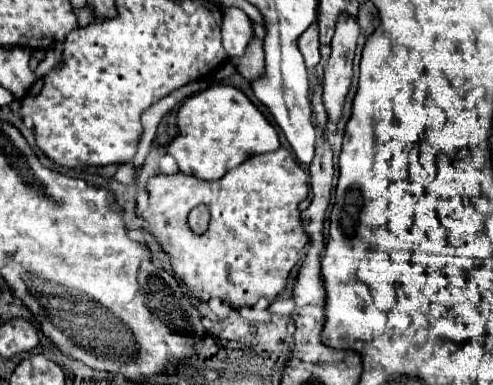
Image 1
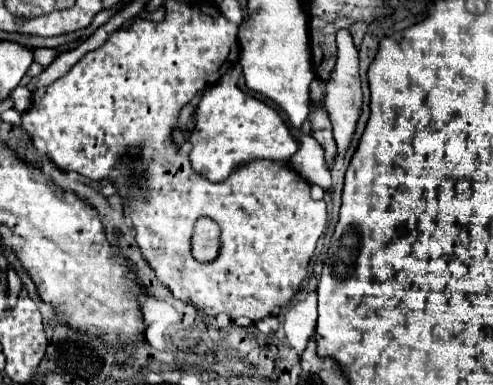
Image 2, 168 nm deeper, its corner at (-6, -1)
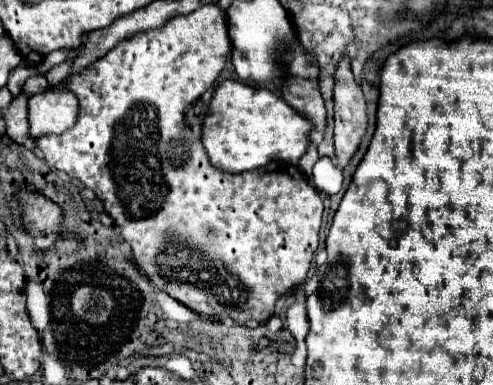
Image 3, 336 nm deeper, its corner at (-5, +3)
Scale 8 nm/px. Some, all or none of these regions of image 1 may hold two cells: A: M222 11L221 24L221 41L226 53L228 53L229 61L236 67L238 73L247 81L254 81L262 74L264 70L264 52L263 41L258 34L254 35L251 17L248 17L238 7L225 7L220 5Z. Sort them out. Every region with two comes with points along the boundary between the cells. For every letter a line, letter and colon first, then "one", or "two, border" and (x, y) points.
A: two, border (254, 36), (249, 40), (242, 53), (229, 58)

